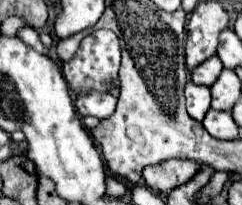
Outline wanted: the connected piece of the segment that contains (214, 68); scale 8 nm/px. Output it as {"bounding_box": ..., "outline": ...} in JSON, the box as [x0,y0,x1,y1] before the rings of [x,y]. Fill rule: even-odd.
{"bounding_box":[192,57,222,87],"outline":[[[212,57],[212,59],[204,61],[204,63],[200,63],[200,67],[196,67],[196,71],[192,71],[192,81],[196,85],[212,87],[220,73],[222,73],[222,63],[220,63],[218,57]]]}

